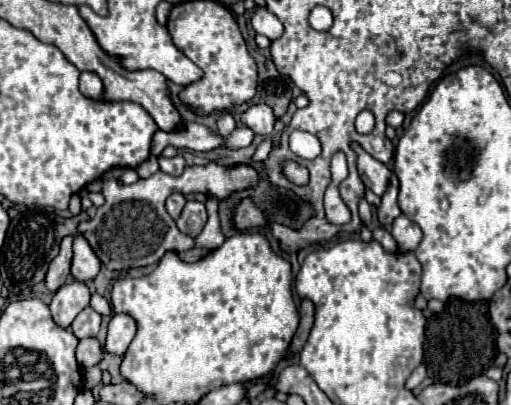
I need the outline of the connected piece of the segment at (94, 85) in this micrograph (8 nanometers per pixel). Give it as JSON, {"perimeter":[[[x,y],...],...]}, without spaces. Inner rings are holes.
{"perimeter":[[[81,72],[81,78],[79,78],[79,88],[85,96],[93,99],[93,92],[99,92],[99,87],[103,87],[101,78],[93,72]]]}

